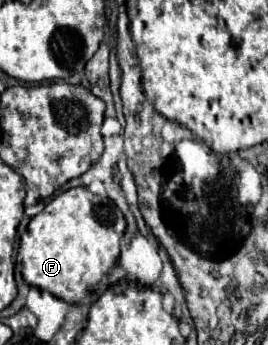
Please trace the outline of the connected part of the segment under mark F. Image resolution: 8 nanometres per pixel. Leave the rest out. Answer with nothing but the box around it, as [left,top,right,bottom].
[20,187,124,303]

